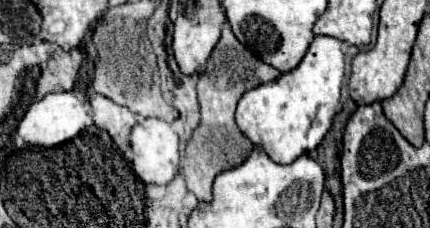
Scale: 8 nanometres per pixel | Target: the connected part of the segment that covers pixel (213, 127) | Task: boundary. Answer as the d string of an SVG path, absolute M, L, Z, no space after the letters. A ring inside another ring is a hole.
M224 24L220 42L212 50L206 70L204 74L200 74L200 80L198 80L198 102L200 102L202 118L192 138L186 144L186 156L184 156L186 184L188 184L188 190L196 194L198 200L210 202L214 178L224 170L240 166L254 148L254 144L240 132L240 128L234 122L234 110L240 96L250 88L276 80L278 76L280 72L276 68L264 64L260 58L248 52L232 34L230 24Z

